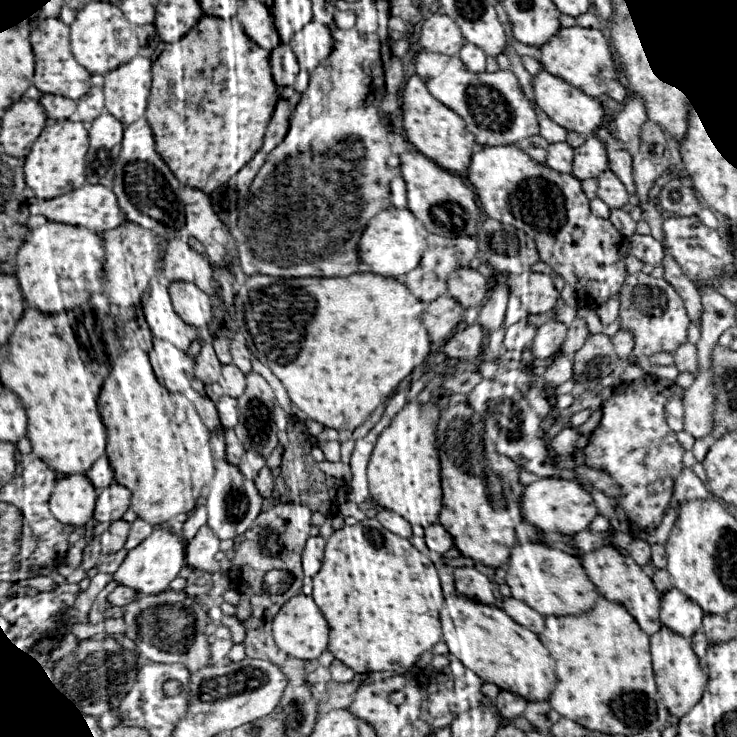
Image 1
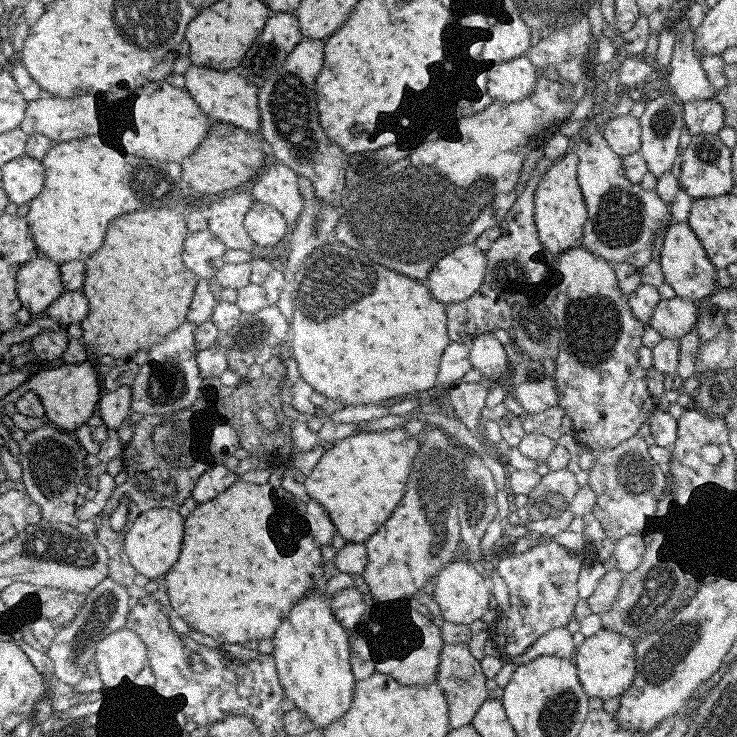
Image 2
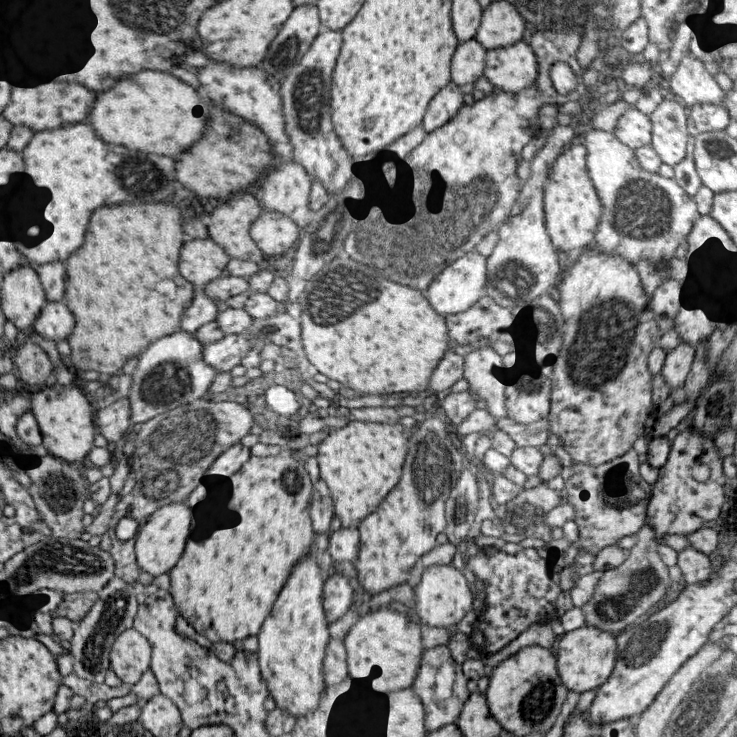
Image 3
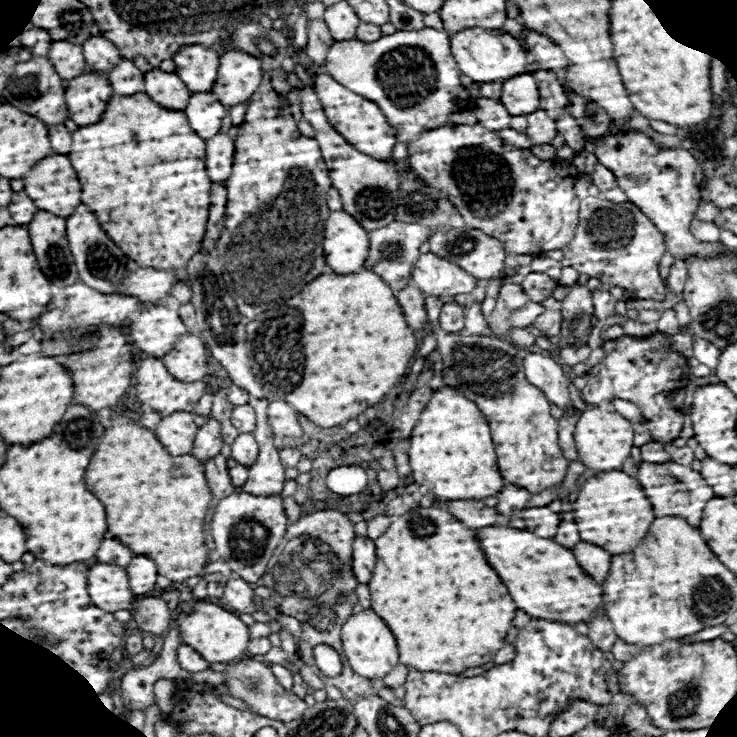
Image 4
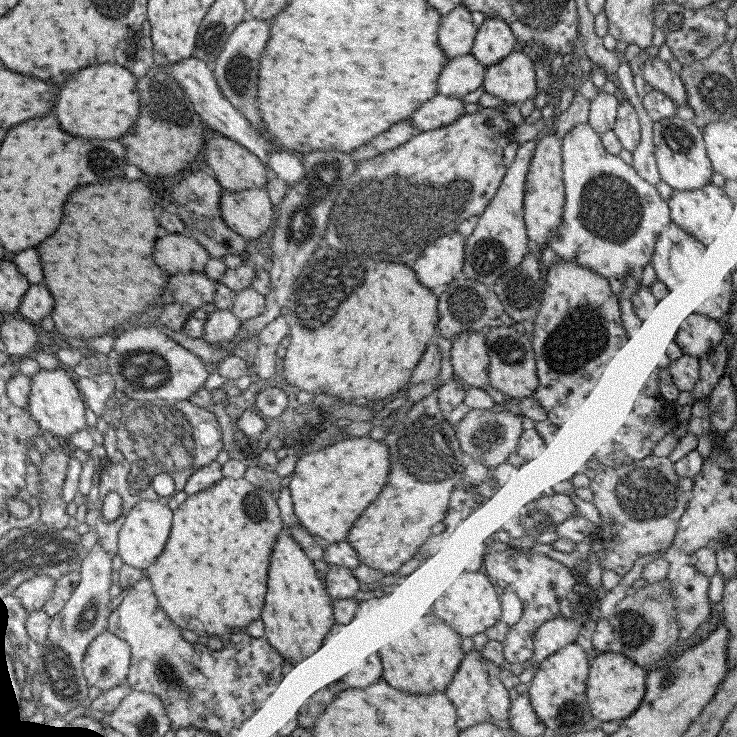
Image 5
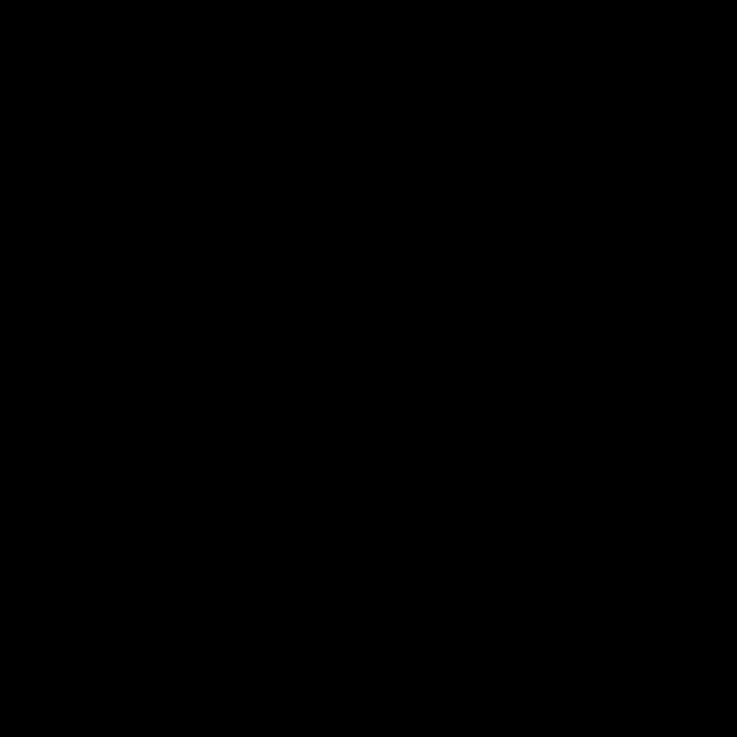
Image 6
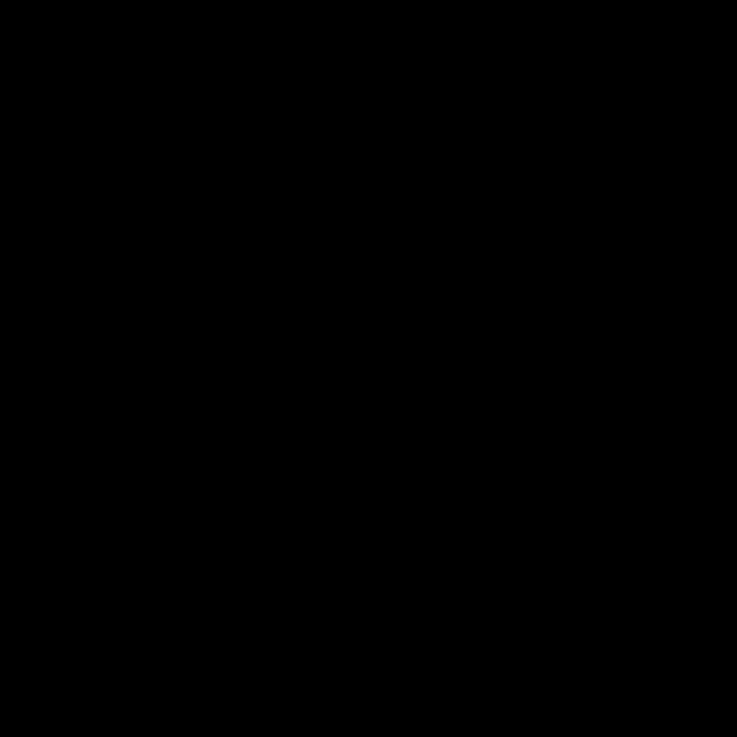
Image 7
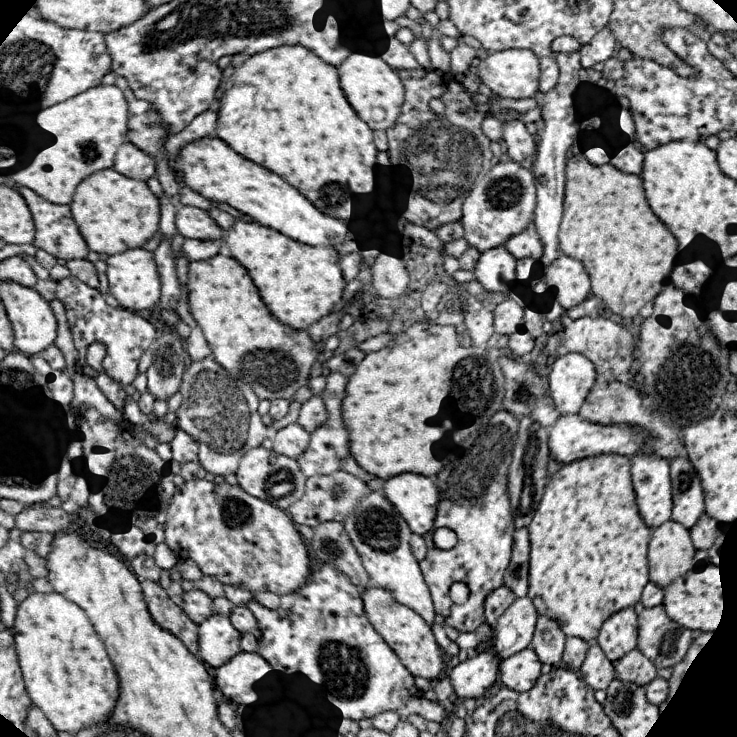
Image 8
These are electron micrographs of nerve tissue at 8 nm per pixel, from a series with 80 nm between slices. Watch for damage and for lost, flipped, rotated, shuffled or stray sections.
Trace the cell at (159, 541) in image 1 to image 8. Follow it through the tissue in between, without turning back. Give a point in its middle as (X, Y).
(512, 76)

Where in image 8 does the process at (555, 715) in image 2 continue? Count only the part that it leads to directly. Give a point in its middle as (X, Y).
(34, 324)

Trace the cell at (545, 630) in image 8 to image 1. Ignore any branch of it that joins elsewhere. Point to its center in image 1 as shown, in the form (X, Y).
(254, 20)

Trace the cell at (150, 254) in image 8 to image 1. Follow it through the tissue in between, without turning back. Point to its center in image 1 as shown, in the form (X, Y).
(555, 506)

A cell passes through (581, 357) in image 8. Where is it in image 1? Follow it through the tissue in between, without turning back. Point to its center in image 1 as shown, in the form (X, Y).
(190, 303)

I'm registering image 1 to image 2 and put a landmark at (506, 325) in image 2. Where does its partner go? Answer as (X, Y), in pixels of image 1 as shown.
(474, 258)

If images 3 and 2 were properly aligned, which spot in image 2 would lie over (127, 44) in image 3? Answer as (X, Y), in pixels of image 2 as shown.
(128, 57)

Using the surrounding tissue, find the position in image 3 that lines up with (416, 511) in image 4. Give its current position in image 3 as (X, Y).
(296, 465)

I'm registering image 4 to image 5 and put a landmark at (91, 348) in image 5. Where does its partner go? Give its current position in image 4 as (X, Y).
(203, 569)

